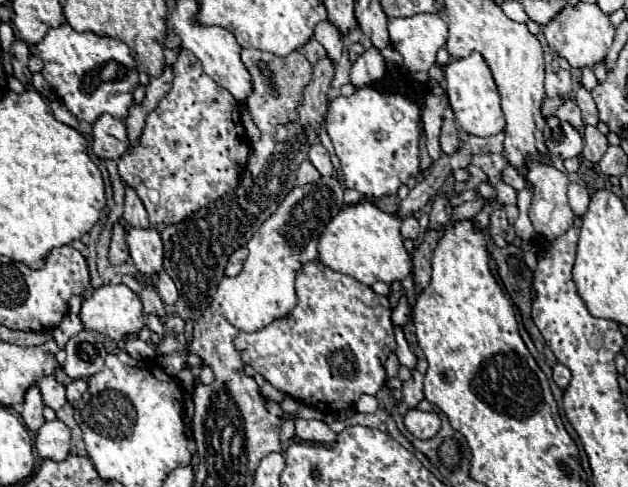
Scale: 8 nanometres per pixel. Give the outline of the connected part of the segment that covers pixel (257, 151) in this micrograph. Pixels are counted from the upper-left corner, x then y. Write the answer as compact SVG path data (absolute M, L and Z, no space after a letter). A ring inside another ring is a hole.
M242 50L242 62L248 68L252 82L254 82L254 92L248 100L248 110L256 122L256 126L262 132L260 142L254 144L254 150L250 152L248 158L248 170L258 176L258 172L262 172L262 164L270 158L272 150L274 150L274 126L276 124L288 124L290 120L294 120L296 116L296 104L298 100L302 100L302 88L306 88L306 84L312 78L312 64L300 54L300 52L292 52L284 58L262 52L262 50Z

